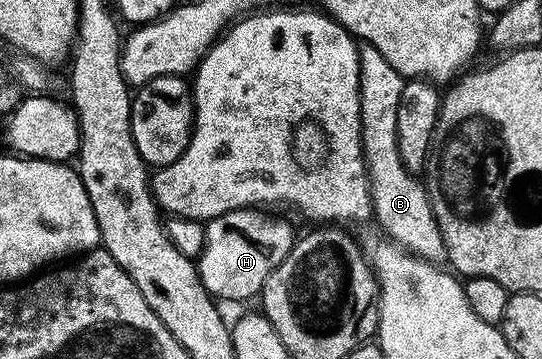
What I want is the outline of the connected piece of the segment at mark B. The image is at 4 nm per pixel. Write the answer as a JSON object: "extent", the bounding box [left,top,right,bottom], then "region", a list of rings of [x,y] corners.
{"extent":[360,43,445,262],"region":[[[361,43],[360,50],[360,129],[364,135],[364,162],[368,166],[368,189],[372,192],[372,215],[375,223],[380,223],[384,227],[383,235],[391,240],[393,244],[400,245],[405,252],[412,253],[413,256],[420,256],[423,260],[440,262],[445,259],[444,243],[442,242],[442,234],[438,230],[438,222],[434,218],[434,210],[428,201],[428,189],[423,183],[420,184],[413,173],[406,170],[406,166],[402,162],[402,154],[398,154],[398,102],[402,102],[402,86],[405,82],[405,77],[398,74],[398,70],[394,70],[394,66],[390,66],[390,62],[386,62],[386,58],[382,58],[382,54],[378,54],[378,50],[374,50],[374,46]]]}

